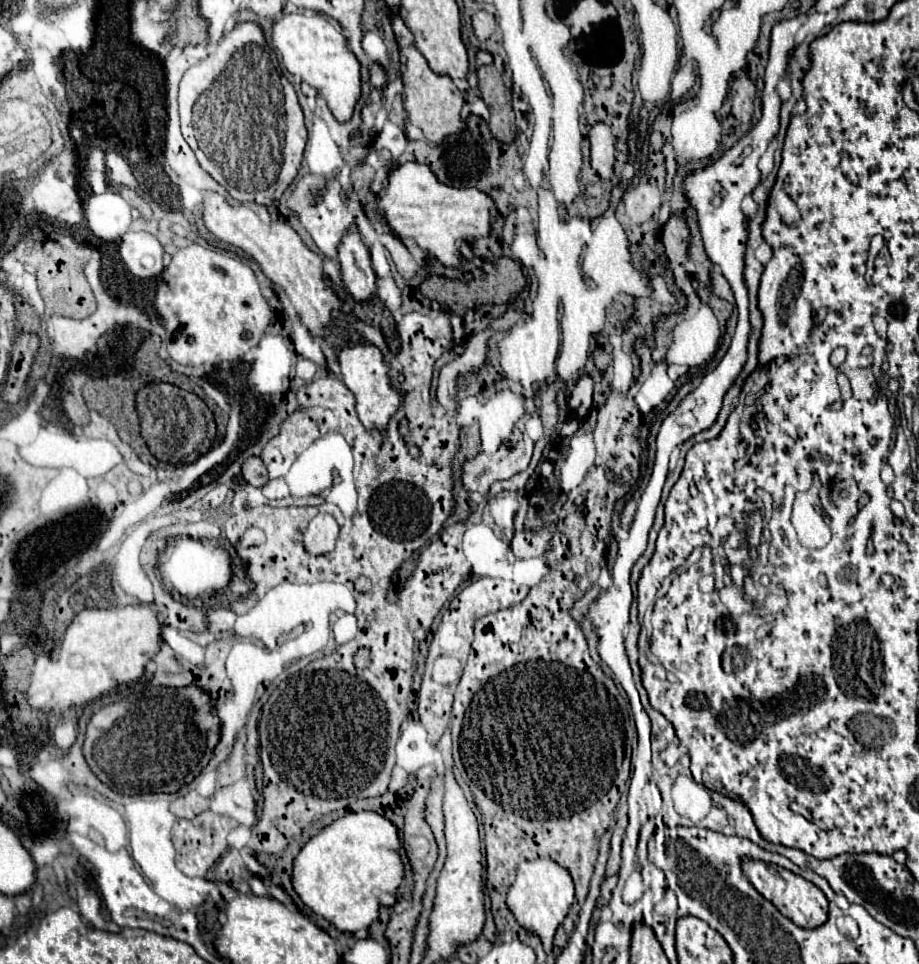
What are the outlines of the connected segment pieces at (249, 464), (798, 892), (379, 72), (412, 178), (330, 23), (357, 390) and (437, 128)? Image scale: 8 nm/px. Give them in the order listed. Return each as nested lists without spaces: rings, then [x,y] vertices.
[[[247,457],[241,465],[241,473],[245,481],[255,487],[263,487],[267,483],[267,469],[259,457]]]
[[[743,859],[741,869],[743,869],[745,877],[749,879],[749,883],[767,901],[771,901],[787,919],[791,919],[795,925],[805,927],[805,929],[813,929],[813,927],[819,927],[819,925],[823,925],[827,921],[827,913],[829,913],[827,897],[811,881],[807,881],[807,879],[803,879],[803,877],[799,877],[799,875],[779,867],[779,865],[763,863],[763,861],[753,861],[753,859]]]
[[[377,62],[373,64],[369,73],[370,73],[370,83],[373,88],[381,88],[385,85],[386,79],[384,70],[380,69],[381,65]]]
[[[405,163],[389,173],[379,207],[385,211],[393,231],[413,237],[425,253],[433,255],[443,265],[459,267],[461,253],[455,247],[455,239],[487,237],[493,201],[479,189],[455,189],[439,183],[427,165]]]
[[[289,13],[273,21],[271,41],[281,53],[283,65],[289,73],[301,73],[301,79],[313,85],[329,103],[333,115],[339,121],[347,121],[353,115],[355,101],[361,93],[359,61],[347,49],[341,25],[319,13]]]
[[[357,345],[353,349],[343,349],[339,353],[339,367],[345,385],[353,391],[357,399],[357,413],[361,423],[367,429],[385,429],[389,417],[397,411],[397,407],[403,401],[401,391],[393,391],[389,375],[387,375],[387,365],[381,359],[381,353],[373,345]]]
[[[411,43],[401,49],[401,55],[405,57],[405,63],[401,67],[401,81],[403,81],[403,105],[409,115],[409,121],[419,127],[425,135],[425,139],[433,143],[441,143],[443,137],[459,133],[465,123],[461,119],[461,107],[463,107],[463,95],[447,75],[437,75],[431,71],[423,55],[417,51],[417,47]]]

